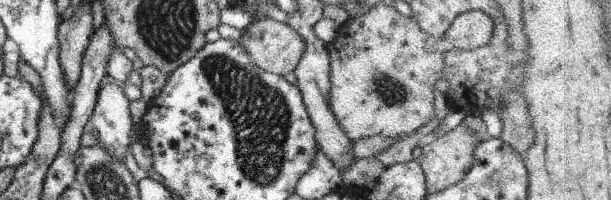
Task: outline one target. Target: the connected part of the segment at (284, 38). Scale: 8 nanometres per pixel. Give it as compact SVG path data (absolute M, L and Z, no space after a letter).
M258 18L251 26L247 25L243 31L238 43L244 48L244 52L248 54L248 60L252 60L255 67L282 77L296 69L296 64L304 50L304 42L286 23L282 24L270 18Z

